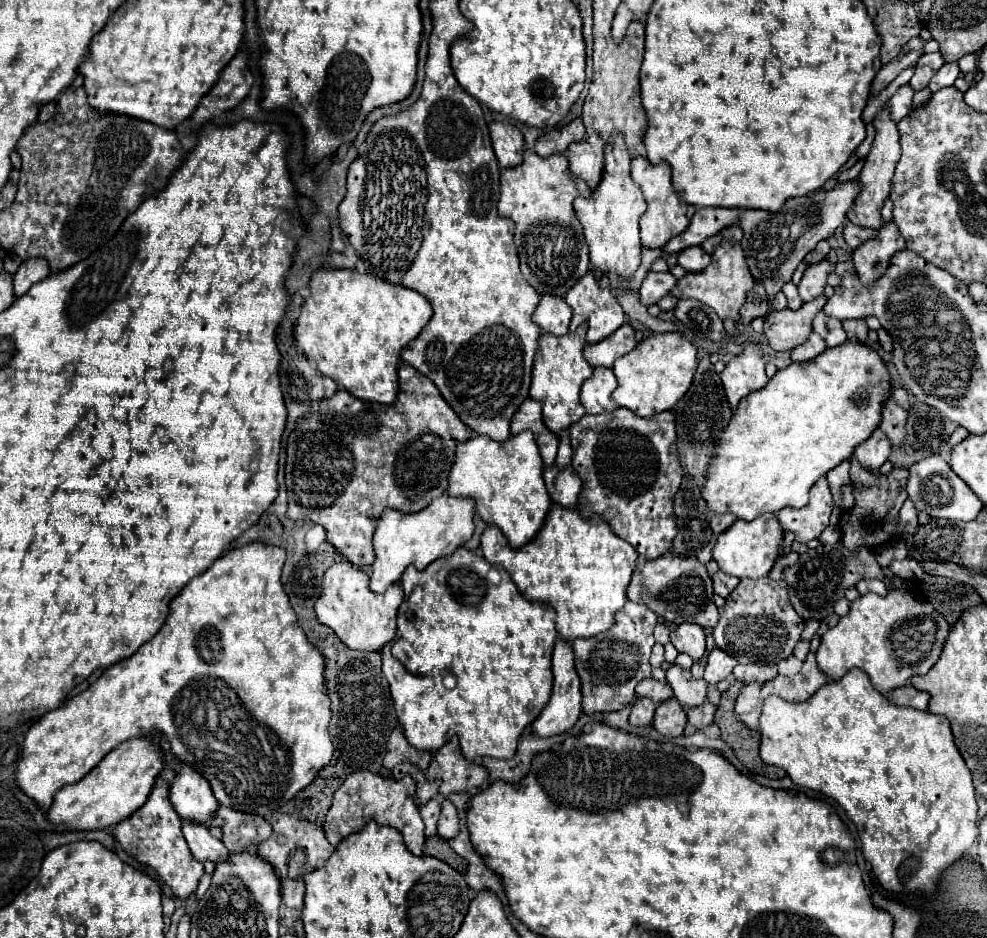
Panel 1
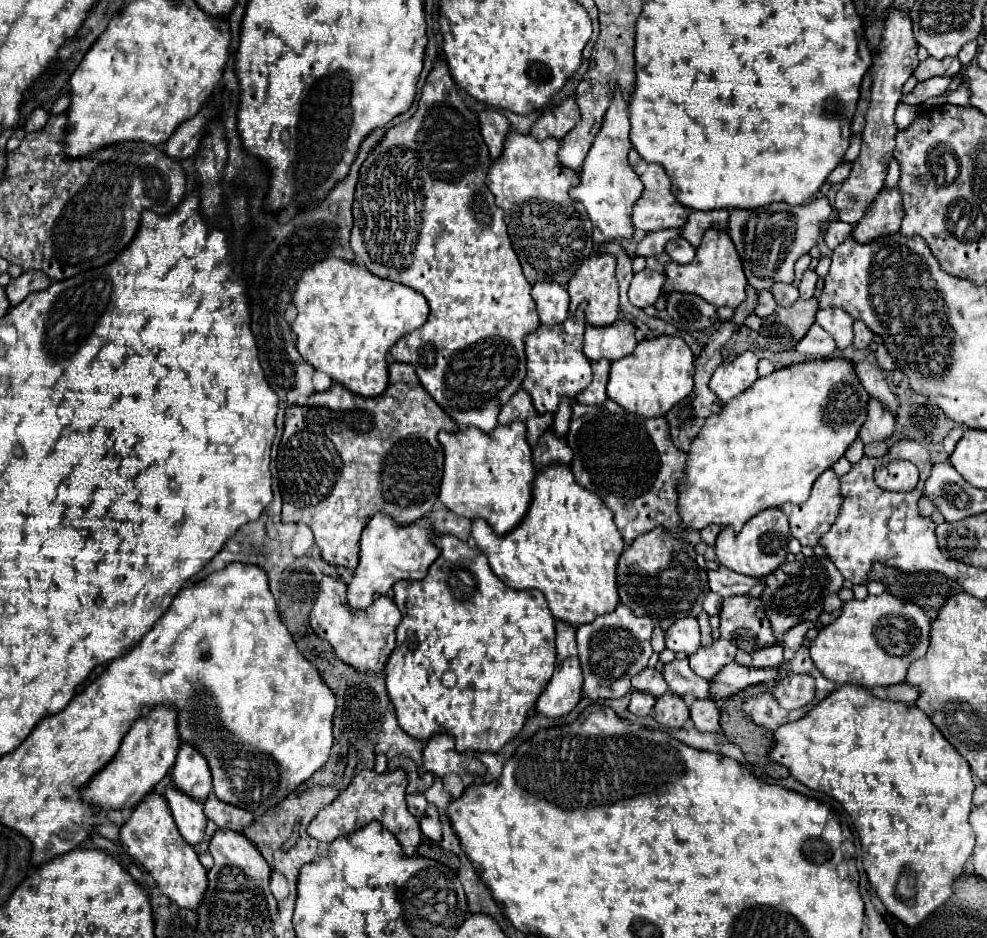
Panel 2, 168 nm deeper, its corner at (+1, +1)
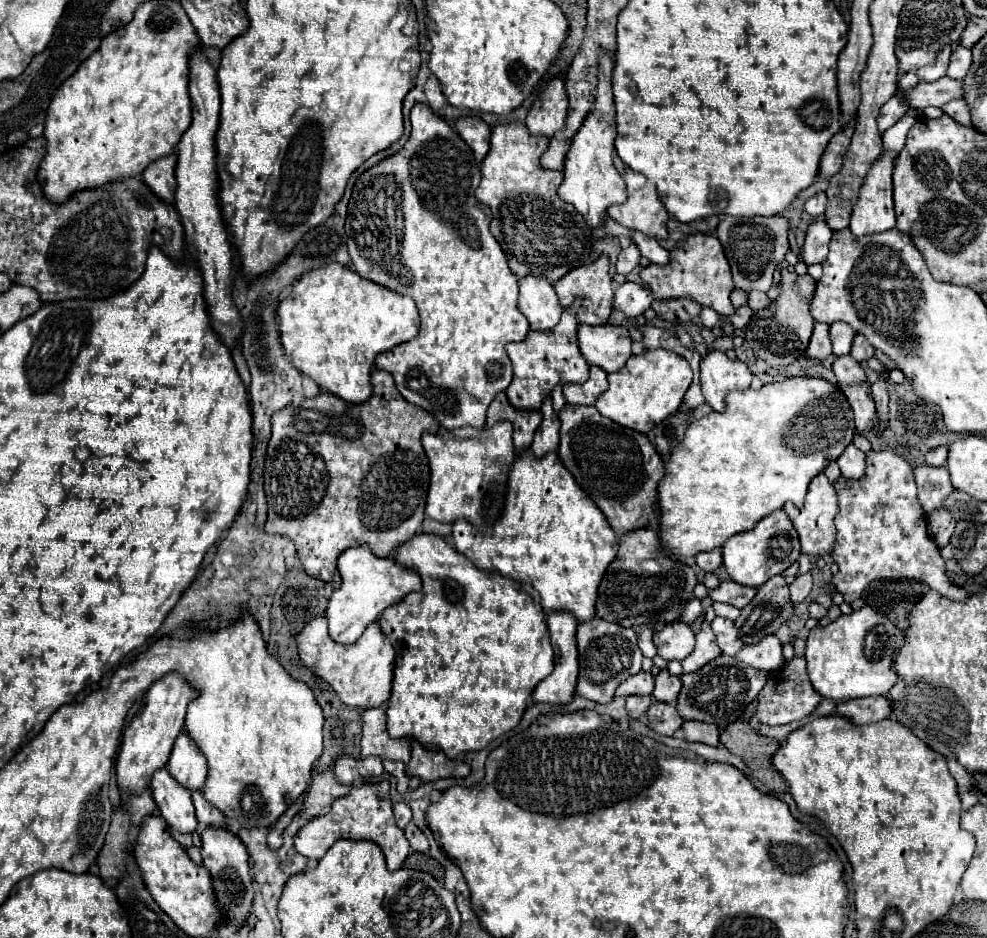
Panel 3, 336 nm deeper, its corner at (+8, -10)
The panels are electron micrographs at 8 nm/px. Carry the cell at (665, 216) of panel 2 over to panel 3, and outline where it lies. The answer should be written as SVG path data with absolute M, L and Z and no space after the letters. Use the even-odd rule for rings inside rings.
M615 156L613 162L627 184L627 200L609 206L607 214L629 230L667 238L667 210L657 196L655 184L651 184L643 174L631 170L619 156Z

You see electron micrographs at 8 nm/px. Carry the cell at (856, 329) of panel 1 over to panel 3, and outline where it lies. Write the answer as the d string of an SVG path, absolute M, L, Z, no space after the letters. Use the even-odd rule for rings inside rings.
M861 334L855 336L855 342L853 342L853 348L851 348L851 356L857 360L857 362L867 362L871 356L875 354L875 348L869 344L869 340Z

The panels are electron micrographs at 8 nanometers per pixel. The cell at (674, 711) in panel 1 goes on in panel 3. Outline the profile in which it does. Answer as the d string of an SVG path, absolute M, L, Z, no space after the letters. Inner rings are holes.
M653 702L647 710L647 720L649 728L663 736L673 736L673 732L679 730L683 724L683 718L675 710L675 706L665 702Z

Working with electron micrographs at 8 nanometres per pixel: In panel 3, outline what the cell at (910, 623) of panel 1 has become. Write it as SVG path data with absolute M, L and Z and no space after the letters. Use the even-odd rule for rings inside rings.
M863 606L849 616L839 616L827 626L815 626L807 638L807 676L815 692L835 702L885 696L897 682L895 650L903 644L903 632L873 608Z

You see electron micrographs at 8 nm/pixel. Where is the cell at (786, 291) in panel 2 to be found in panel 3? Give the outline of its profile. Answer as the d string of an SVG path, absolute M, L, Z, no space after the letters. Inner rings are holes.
M751 290L751 292L747 292L747 306L751 306L751 310L767 308L767 306L769 306L769 298L767 298L763 292Z

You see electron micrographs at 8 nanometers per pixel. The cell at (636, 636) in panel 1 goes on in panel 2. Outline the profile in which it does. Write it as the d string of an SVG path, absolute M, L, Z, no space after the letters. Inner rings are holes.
M618 603L618 607L612 613L600 615L594 619L594 623L588 623L586 627L576 629L576 643L578 643L578 657L584 671L584 697L596 701L596 699L620 699L626 693L632 691L630 679L638 675L642 669L646 669L646 663L650 659L652 635L654 623L648 617L636 617L626 605Z

